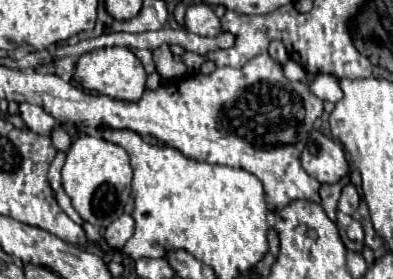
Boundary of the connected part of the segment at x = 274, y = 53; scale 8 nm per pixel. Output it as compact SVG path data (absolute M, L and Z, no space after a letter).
M273 40L273 42L269 44L269 56L275 58L275 60L279 60L281 64L287 62L287 50L285 50L285 46L283 46L281 40Z

